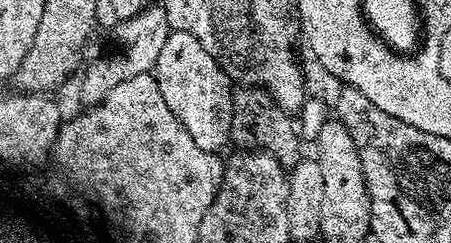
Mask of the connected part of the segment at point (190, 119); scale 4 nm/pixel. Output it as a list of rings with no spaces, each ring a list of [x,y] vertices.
[[[172,30],[153,73],[159,81],[161,94],[165,96],[165,104],[169,104],[173,116],[181,120],[185,132],[193,136],[197,148],[205,148],[205,152],[210,154],[219,154],[226,146],[232,145],[235,108],[233,82],[228,78],[227,71],[217,64],[215,57],[205,52],[205,44],[201,44],[197,36]]]

